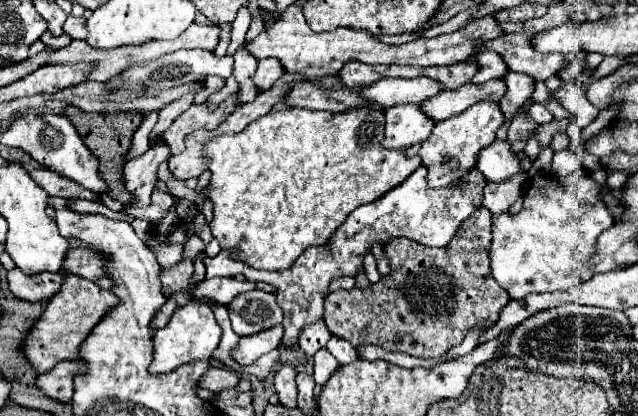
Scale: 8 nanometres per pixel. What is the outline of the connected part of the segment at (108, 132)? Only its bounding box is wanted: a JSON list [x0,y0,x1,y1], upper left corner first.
[65,106,143,206]

